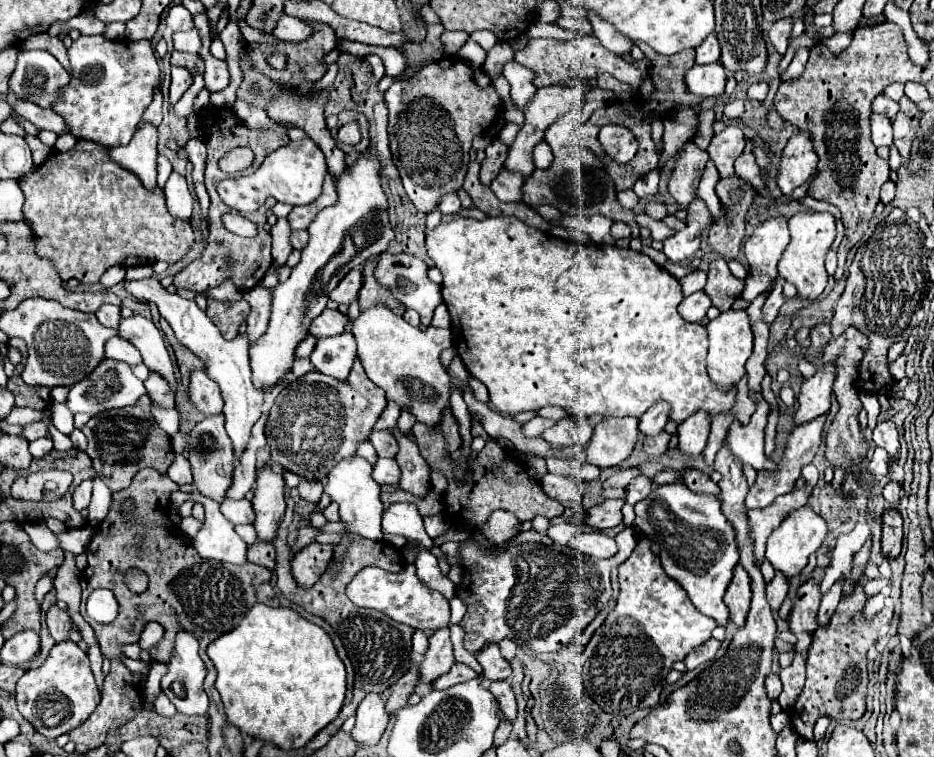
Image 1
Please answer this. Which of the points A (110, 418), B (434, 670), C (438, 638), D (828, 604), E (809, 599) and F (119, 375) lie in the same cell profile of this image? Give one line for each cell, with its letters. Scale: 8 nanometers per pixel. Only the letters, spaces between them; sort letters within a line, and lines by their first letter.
A
B C
D
E
F

